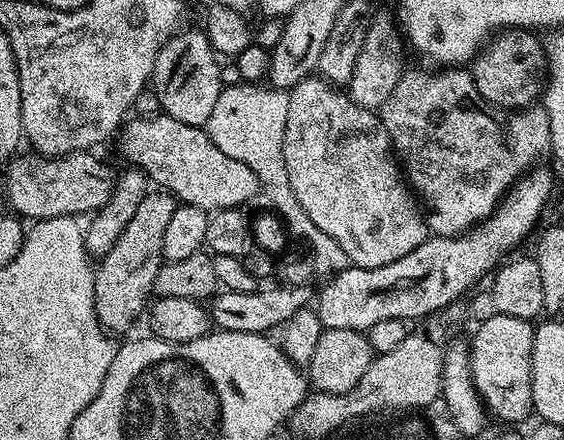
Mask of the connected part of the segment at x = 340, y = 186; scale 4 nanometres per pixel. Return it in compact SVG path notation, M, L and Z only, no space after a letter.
M311 77L289 88L283 159L296 198L313 224L344 249L355 267L376 269L408 257L428 237L426 217L419 200L404 178L399 160L381 118L356 105L345 90L321 77Z

